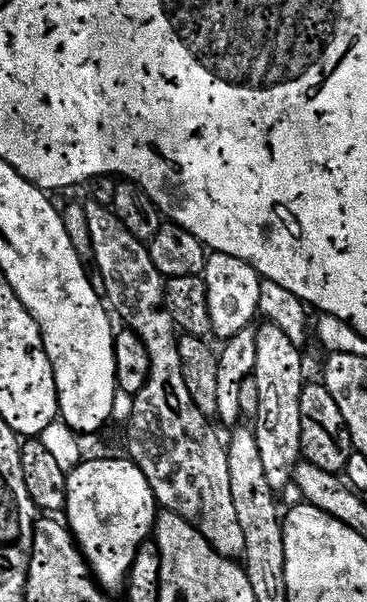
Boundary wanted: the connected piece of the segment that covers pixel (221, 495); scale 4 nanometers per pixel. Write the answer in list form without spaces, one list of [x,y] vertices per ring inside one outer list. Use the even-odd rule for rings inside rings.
[[[87,205],[87,214],[89,215],[89,232],[93,238],[93,255],[95,256],[94,268],[99,269],[99,273],[103,276],[102,288],[105,290],[106,300],[109,302],[110,308],[124,321],[126,328],[130,332],[137,334],[141,339],[141,343],[145,343],[145,351],[149,351],[149,371],[147,372],[147,382],[145,387],[139,393],[134,394],[135,402],[133,403],[133,413],[129,422],[129,429],[131,429],[131,438],[127,441],[127,449],[130,456],[133,458],[135,464],[141,467],[141,471],[145,475],[145,479],[149,479],[149,485],[155,492],[155,497],[158,504],[162,506],[168,513],[176,513],[181,515],[189,522],[196,531],[200,533],[211,546],[219,552],[222,557],[229,557],[232,559],[239,559],[244,556],[246,551],[244,532],[241,531],[241,525],[238,523],[238,515],[236,512],[236,504],[233,503],[232,488],[229,487],[229,459],[227,458],[227,447],[224,438],[219,438],[219,433],[214,429],[212,422],[205,415],[197,409],[193,403],[193,398],[189,395],[189,390],[185,387],[185,378],[182,374],[181,354],[178,351],[179,337],[177,336],[177,328],[173,319],[171,318],[170,311],[164,307],[164,286],[165,279],[157,271],[157,267],[153,267],[153,259],[151,258],[151,250],[144,242],[138,241],[134,235],[129,231],[129,227],[125,227],[125,223],[121,223],[121,219],[115,214],[114,208],[103,205]]]

